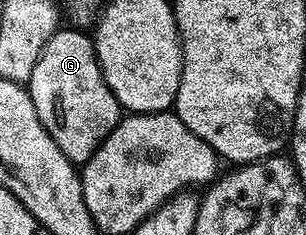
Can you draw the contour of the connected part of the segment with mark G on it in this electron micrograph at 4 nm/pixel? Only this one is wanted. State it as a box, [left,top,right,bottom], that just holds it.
[27,28,123,167]

